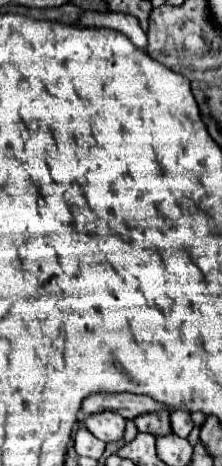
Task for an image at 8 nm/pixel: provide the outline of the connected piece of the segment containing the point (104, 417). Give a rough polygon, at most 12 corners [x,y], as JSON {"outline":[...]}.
{"outline":[[104,410],[84,426],[104,442],[120,442],[124,418]]}

